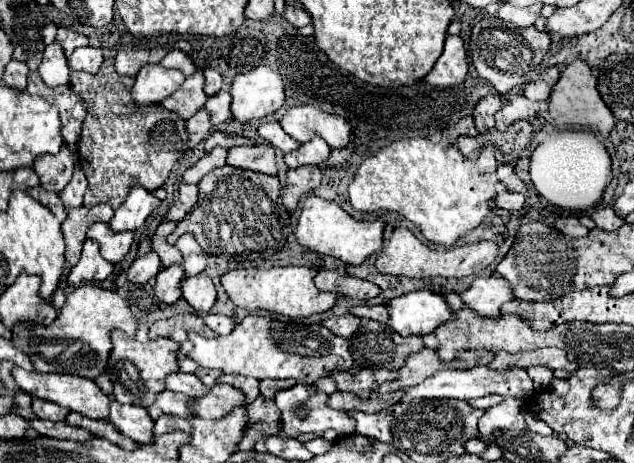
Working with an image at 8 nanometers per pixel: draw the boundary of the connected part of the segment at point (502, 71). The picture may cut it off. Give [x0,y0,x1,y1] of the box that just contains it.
[470,19,550,95]

